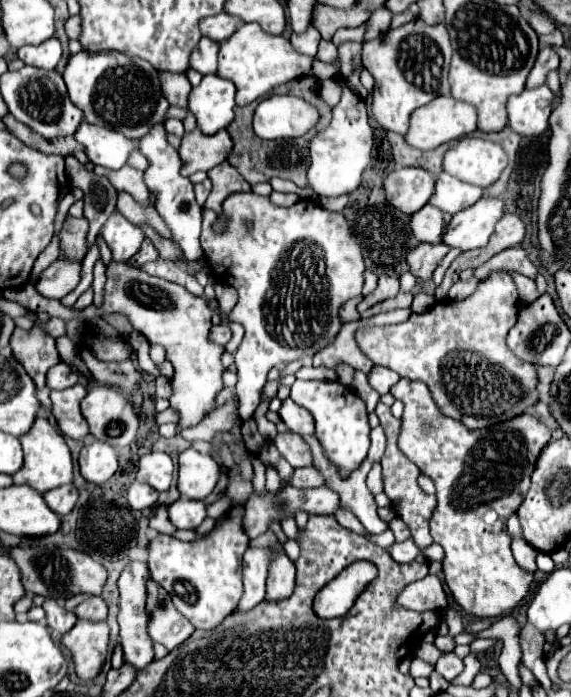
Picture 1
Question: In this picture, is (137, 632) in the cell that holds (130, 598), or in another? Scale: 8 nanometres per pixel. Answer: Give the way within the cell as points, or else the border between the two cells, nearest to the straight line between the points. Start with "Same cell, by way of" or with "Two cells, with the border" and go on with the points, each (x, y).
Same cell, by way of (127, 614)

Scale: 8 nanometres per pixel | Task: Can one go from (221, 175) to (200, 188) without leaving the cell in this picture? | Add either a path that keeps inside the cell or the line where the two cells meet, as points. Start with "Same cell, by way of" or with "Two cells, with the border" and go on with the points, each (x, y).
Two cells, with the border (202, 208), (203, 205), (206, 203), (208, 196), (211, 194), (213, 188), (212, 181), (208, 178)

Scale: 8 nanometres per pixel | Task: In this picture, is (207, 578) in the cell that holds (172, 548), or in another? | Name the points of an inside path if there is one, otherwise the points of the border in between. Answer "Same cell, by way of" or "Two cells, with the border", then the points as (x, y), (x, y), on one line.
Same cell, by way of (195, 574)

